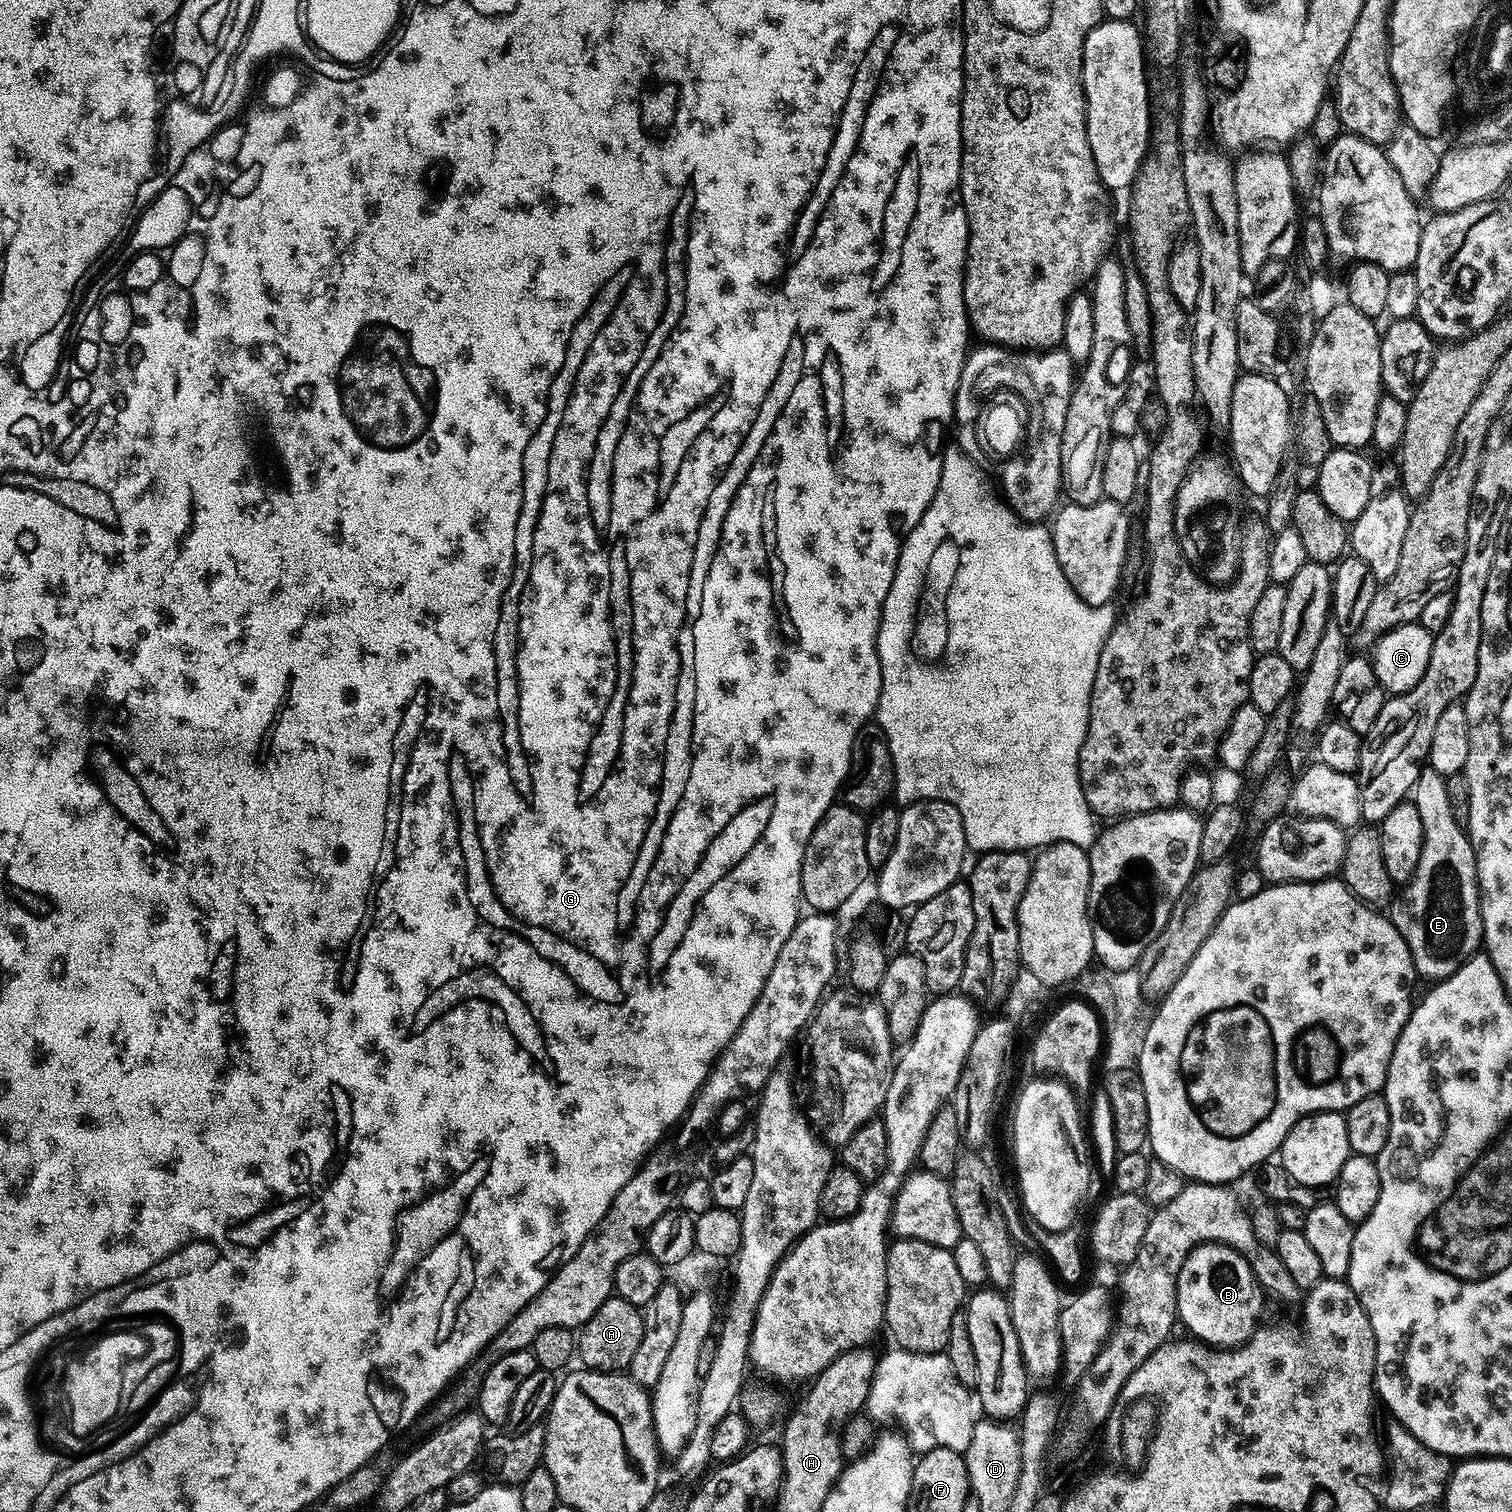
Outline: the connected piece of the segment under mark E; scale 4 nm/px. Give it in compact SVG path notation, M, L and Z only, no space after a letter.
M1425 766L1420 769L1410 800L1418 806L1418 815L1422 818L1422 854L1414 874L1399 889L1390 905L1390 919L1410 950L1417 977L1424 979L1425 976L1428 982L1435 982L1445 980L1458 970L1458 966L1482 944L1484 927L1480 913L1480 884L1476 881L1476 849L1472 847L1465 825L1454 822L1450 794L1446 792L1446 777L1438 774L1436 768Z

